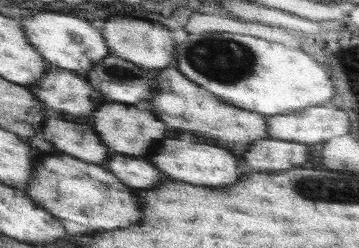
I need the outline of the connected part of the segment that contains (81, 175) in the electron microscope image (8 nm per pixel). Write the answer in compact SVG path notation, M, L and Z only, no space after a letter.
M68 153L43 155L38 161L34 180L24 191L58 218L72 219L88 225L90 229L104 231L132 227L132 223L140 223L142 219L139 189L125 185L116 173L104 168L103 164L86 161Z

